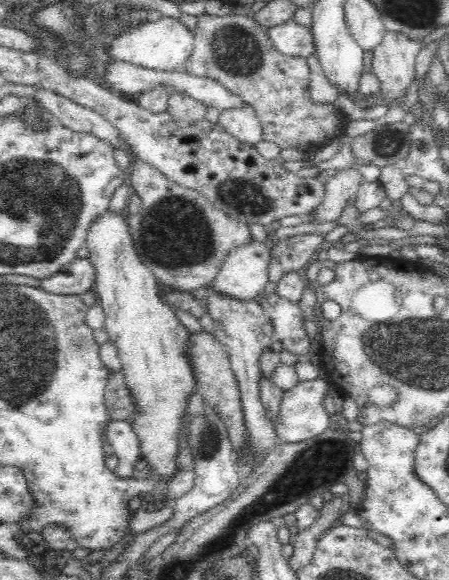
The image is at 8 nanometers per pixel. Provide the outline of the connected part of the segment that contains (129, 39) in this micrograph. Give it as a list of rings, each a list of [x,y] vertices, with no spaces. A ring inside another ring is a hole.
[[[162,16],[155,23],[147,22],[138,28],[125,31],[111,43],[115,61],[133,63],[155,70],[181,70],[186,59],[192,54],[194,35],[183,23],[173,17]]]

